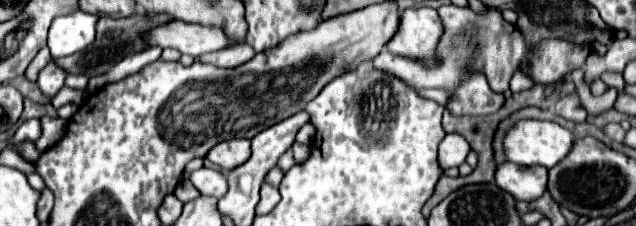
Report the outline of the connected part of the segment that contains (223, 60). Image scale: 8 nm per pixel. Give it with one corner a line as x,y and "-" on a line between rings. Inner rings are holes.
238,43
234,47
222,49
222,51
204,53
198,59
204,61
204,63
208,63
208,65
214,65
214,67
238,67
238,65
246,63
252,57
254,57
252,47
248,47
246,43

